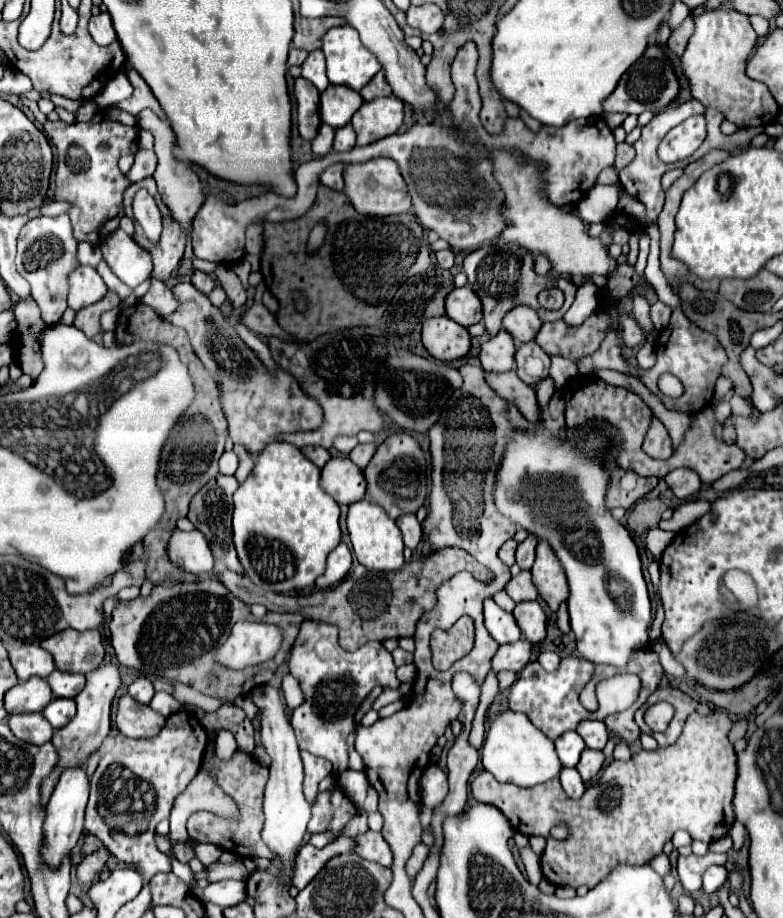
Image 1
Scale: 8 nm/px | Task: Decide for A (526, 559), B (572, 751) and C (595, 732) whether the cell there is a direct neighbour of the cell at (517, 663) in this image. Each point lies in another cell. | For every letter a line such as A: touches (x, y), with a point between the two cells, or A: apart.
A: apart
B: apart
C: apart

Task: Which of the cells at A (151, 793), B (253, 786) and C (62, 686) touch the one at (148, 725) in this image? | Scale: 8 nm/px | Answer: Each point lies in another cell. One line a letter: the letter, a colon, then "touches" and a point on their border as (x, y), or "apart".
A: touches (142, 737)
B: apart
C: apart

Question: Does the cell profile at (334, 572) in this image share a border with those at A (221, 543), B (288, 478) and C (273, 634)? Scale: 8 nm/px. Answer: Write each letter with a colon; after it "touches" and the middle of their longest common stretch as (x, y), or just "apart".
A: apart
B: touches (325, 563)
C: apart

